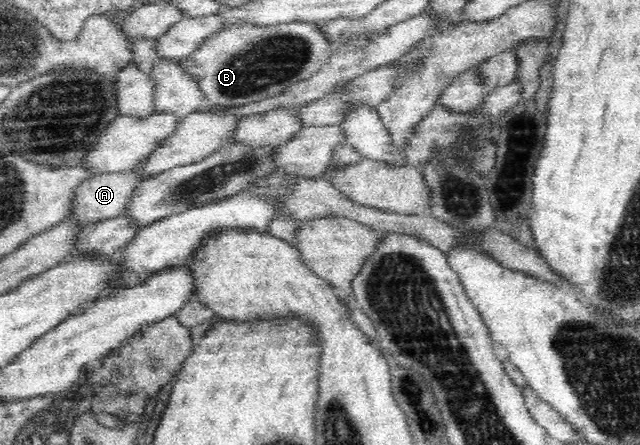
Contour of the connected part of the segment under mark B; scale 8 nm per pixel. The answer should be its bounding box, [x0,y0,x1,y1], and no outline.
[179,23,334,108]

